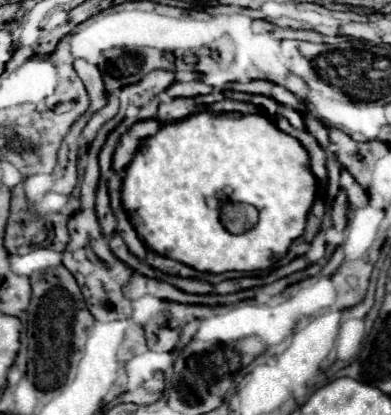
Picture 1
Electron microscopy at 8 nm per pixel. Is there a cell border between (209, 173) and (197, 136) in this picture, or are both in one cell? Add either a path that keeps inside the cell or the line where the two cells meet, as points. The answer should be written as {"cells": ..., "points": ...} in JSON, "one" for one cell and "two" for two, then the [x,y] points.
{"cells":"one","points":[[203,155]]}

